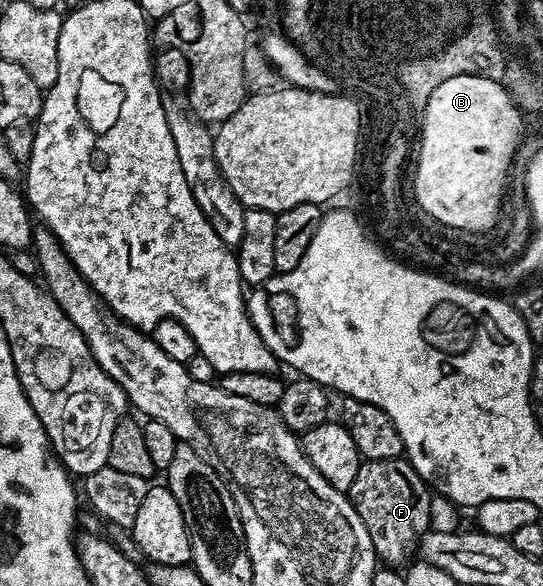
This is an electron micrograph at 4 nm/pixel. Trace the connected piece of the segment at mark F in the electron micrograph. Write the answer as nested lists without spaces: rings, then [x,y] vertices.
[[[409,460],[363,461],[356,471],[356,479],[352,479],[348,496],[356,515],[360,515],[364,527],[368,527],[375,558],[386,567],[405,566],[411,560],[409,557],[415,556],[422,536],[430,529],[431,486],[411,467]]]

